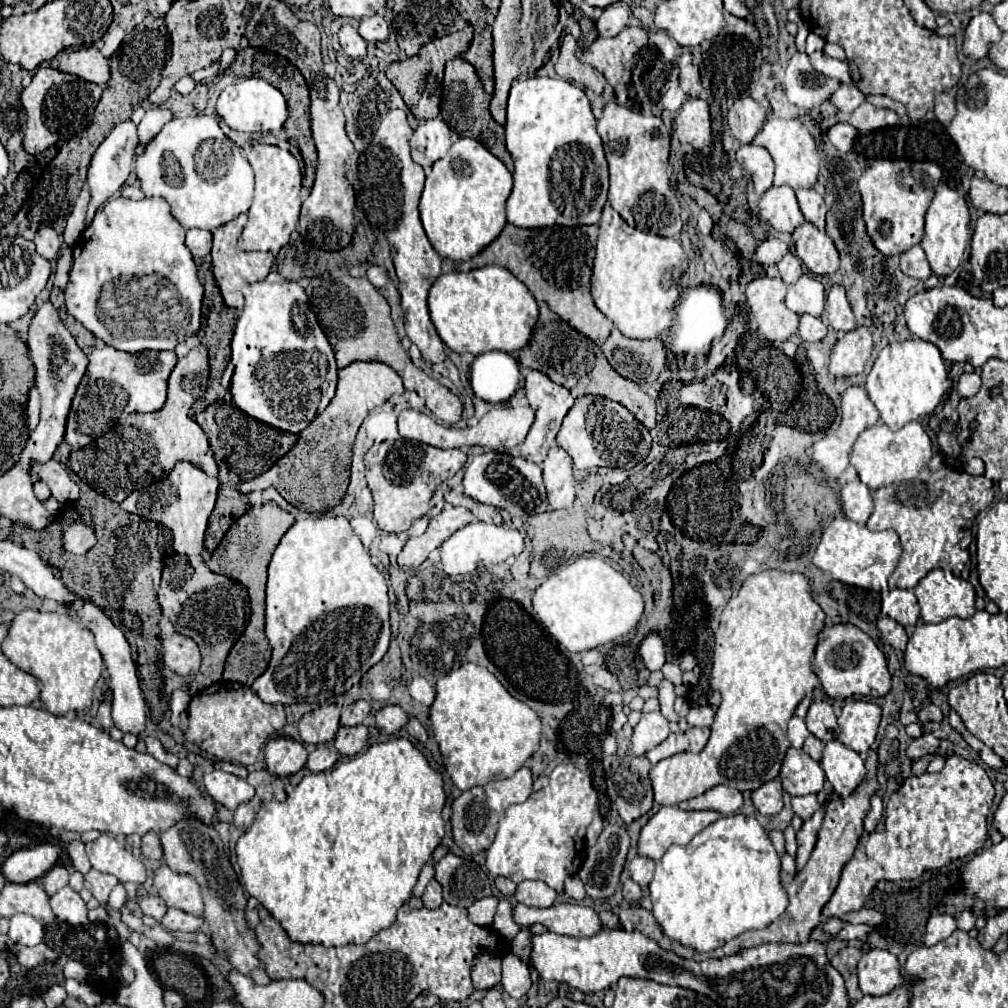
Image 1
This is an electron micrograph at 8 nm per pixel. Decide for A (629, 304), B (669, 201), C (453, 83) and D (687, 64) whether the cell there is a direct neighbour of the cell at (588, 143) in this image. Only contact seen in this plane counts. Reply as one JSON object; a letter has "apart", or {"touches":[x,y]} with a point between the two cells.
{"A":{"touches":[601,212]},"B":{"touches":[605,159]},"C":{"touches":[506,148]},"D":"apart"}

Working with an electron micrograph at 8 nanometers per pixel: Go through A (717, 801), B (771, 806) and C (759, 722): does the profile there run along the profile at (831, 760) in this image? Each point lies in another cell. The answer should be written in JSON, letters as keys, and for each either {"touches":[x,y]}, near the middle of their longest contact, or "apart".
{"A":"apart","B":"apart","C":"apart"}

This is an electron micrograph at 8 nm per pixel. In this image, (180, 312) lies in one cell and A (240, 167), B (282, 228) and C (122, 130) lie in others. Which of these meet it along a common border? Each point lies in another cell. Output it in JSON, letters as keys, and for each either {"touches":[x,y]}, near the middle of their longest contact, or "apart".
{"A":{"touches":[170,208]},"B":"apart","C":{"touches":[99,207]}}

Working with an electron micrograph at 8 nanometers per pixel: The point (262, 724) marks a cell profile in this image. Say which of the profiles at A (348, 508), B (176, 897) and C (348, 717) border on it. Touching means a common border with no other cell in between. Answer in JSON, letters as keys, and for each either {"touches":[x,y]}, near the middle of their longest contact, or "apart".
{"A":{"touches":[263,700]},"B":"apart","C":"apart"}

